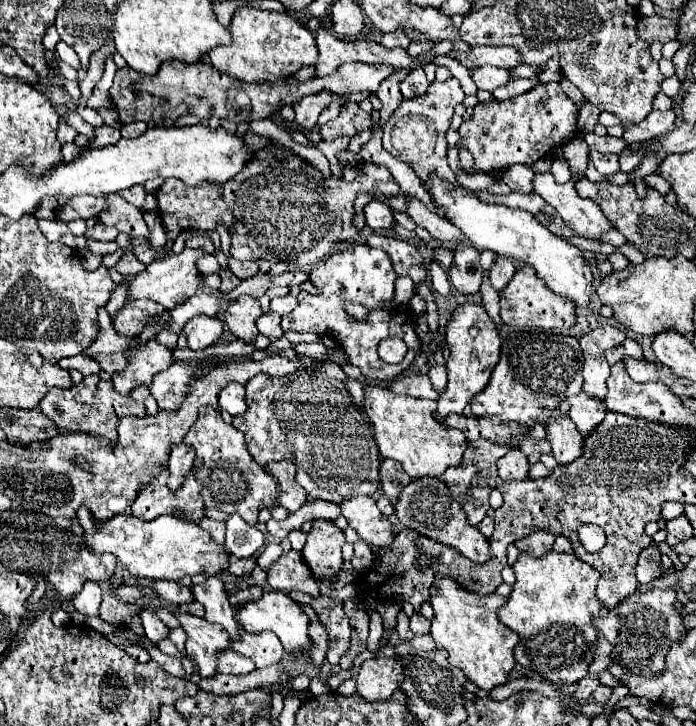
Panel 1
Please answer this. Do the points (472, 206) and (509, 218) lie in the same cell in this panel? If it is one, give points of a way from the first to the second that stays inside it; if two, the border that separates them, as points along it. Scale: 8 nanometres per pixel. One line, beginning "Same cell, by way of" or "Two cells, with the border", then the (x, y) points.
Same cell, by way of (491, 215)

